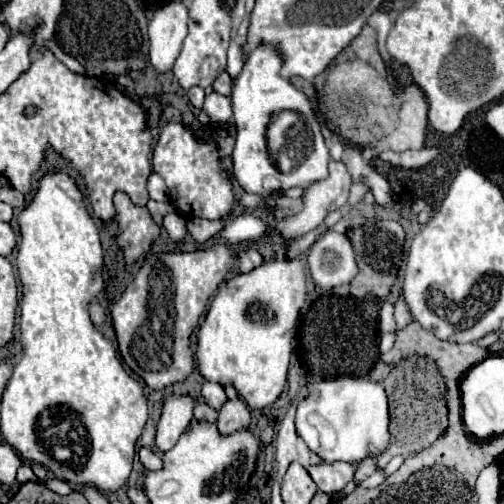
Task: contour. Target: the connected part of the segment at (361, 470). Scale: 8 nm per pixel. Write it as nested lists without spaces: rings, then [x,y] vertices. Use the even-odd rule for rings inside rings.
[[[372,456],[372,458],[368,458],[368,460],[364,460],[358,468],[356,468],[356,476],[354,476],[354,482],[356,482],[356,486],[364,480],[364,478],[368,478],[370,474],[374,474],[374,470],[376,470],[376,458]]]

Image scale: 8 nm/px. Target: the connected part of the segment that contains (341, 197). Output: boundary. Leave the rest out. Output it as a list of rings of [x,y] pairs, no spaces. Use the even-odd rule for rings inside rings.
[[[330,162],[330,176],[310,184],[302,196],[304,208],[290,218],[278,220],[274,232],[290,240],[290,238],[300,238],[310,230],[318,228],[324,222],[326,214],[330,212],[330,206],[340,208],[342,204],[346,204],[350,186],[352,186],[352,178],[346,166],[342,162]]]

